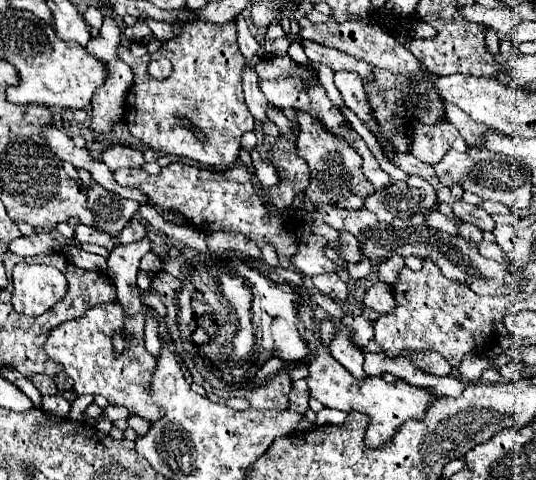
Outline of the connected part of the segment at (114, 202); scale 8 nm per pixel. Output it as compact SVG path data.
M78 169L78 174L84 181L84 185L88 185L88 189L86 189L88 207L94 211L94 217L96 217L100 229L104 229L108 235L116 237L122 231L122 227L132 219L132 215L138 211L140 203L122 199L122 197L106 191L98 183L94 183L94 179L90 177L90 173L86 169Z

